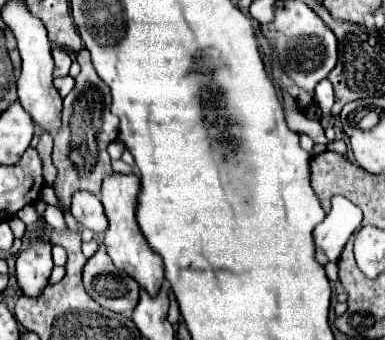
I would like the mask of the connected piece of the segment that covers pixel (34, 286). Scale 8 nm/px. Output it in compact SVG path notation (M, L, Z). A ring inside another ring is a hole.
M36 239L28 249L18 253L16 259L16 277L22 287L22 293L28 297L40 295L42 287L48 283L52 273L52 245L44 239Z

